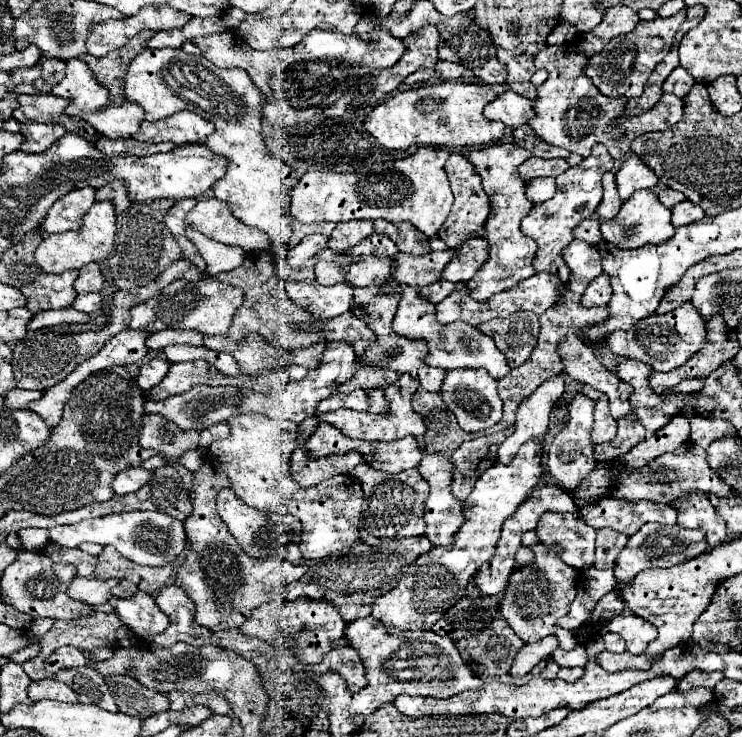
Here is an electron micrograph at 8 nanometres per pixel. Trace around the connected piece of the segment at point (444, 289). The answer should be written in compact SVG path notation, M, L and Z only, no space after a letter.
M439 280L439 282L435 282L435 284L431 284L431 286L423 288L423 290L419 290L419 296L427 298L433 304L437 304L443 298L447 298L453 292L453 288L455 288L455 284L451 284L449 280Z

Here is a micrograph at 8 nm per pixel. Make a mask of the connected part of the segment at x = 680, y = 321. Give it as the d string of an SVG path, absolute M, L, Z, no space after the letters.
M687 302L663 316L653 314L651 318L643 318L639 326L633 326L627 332L609 334L605 340L605 350L615 356L639 360L657 372L669 372L675 370L677 366L683 366L683 362L687 362L697 350L701 350L705 340L707 340L707 322L697 314L695 306Z

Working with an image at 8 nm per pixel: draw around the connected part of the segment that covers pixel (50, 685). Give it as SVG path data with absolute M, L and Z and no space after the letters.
M53 678L33 682L29 686L29 698L33 702L57 700L57 702L71 702L71 704L75 704L79 700L79 696L67 684L63 684L59 680L53 680Z

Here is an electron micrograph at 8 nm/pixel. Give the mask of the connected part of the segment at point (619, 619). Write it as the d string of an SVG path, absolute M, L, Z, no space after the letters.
M619 614L611 622L605 622L597 632L601 636L607 632L621 634L631 654L643 654L647 650L647 644L657 638L655 626L635 614Z

